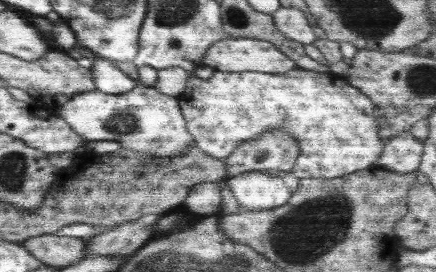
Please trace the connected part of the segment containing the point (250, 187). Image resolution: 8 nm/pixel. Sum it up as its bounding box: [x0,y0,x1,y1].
[227,171,291,211]

